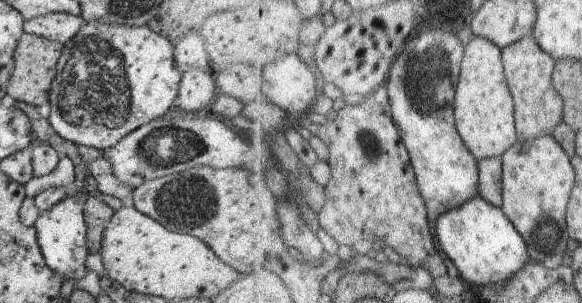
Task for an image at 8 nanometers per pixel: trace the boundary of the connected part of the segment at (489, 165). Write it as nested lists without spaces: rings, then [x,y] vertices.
[[[504,156],[487,157],[485,160],[480,160],[481,196],[499,207],[503,207],[505,203],[504,161]]]

